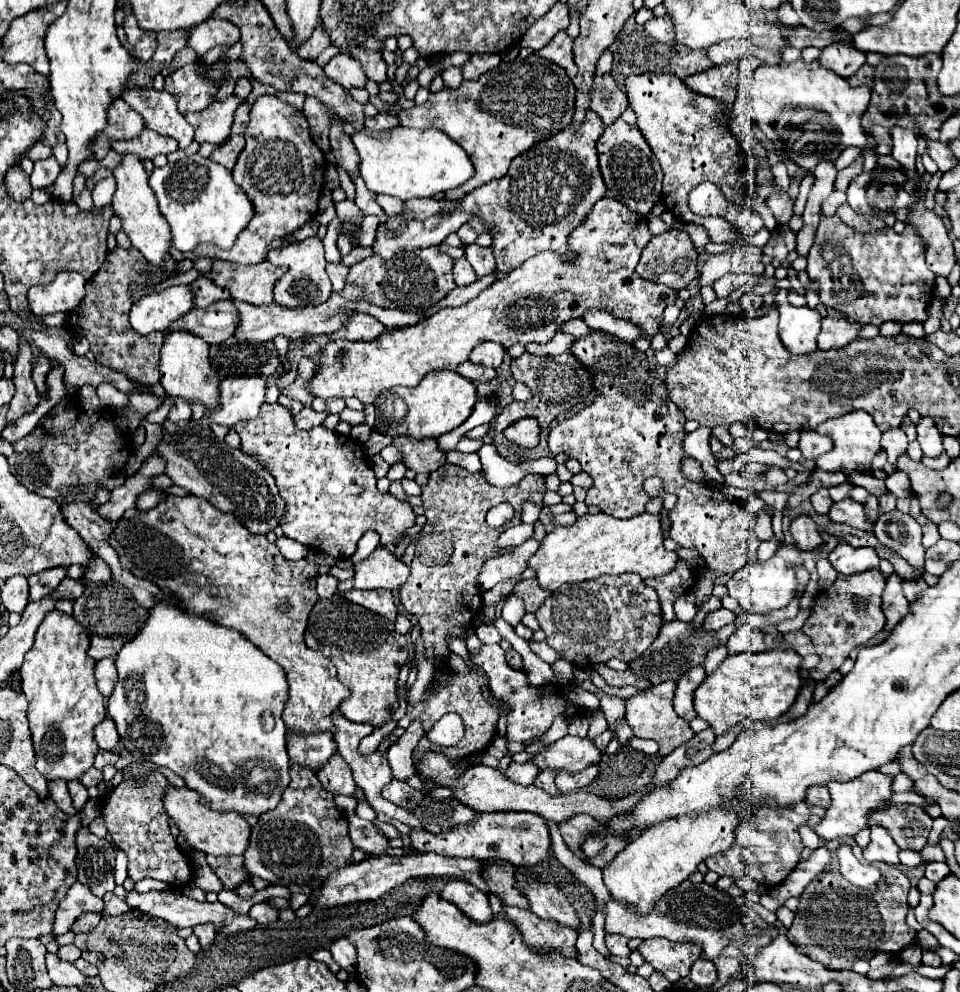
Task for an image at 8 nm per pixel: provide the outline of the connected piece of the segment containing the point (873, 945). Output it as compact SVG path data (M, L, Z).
M830 866L822 874L818 874L810 882L810 886L806 886L806 890L802 892L794 926L788 930L788 938L798 942L808 958L814 958L816 962L830 970L850 968L846 950L872 950L888 954L902 952L916 938L916 930L906 926L908 912L906 896L910 892L910 886L912 884L906 878L906 874L902 874L902 880L898 882L898 876L888 872L888 900L886 900L884 880L880 882L876 892L870 892L866 888L850 884L836 866Z

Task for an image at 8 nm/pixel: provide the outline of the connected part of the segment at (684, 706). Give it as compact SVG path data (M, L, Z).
M694 666L692 670L688 670L680 680L678 680L678 688L676 688L676 696L674 696L674 710L680 718L684 718L686 722L696 718L696 710L694 710L694 690L698 688L698 684L706 678L706 670L704 666Z

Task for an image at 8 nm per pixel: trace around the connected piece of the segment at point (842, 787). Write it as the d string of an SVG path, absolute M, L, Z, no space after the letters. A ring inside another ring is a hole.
M876 770L860 774L858 778L854 778L850 782L830 782L828 790L830 790L832 802L826 808L826 816L816 824L814 832L822 840L834 840L834 838L842 838L842 836L854 836L858 830L868 828L868 814L874 808L884 808L886 798L892 796L890 784L892 784L892 778L886 774L880 774Z

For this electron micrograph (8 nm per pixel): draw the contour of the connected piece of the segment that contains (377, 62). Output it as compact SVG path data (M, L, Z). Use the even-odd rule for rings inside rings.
M352 50L352 56L360 60L362 64L362 70L366 72L366 76L374 82L386 82L388 76L386 76L386 62L382 58L382 54L374 54L374 52L366 52L366 50Z

